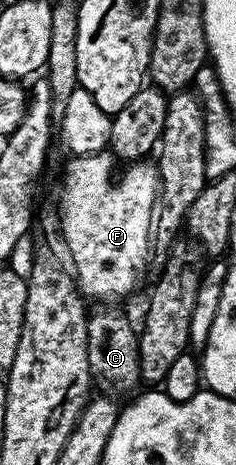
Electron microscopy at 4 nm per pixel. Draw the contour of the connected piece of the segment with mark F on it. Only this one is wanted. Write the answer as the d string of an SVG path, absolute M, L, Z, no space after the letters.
M111 152L95 153L85 157L72 157L69 165L64 169L64 178L60 181L60 233L64 236L64 245L68 248L68 253L72 256L71 268L74 270L74 280L83 296L91 299L97 297L100 303L116 303L119 297L128 297L136 289L136 284L140 281L140 276L144 273L144 268L148 265L148 249L150 253L150 238L154 233L154 210L158 205L158 194L160 192L160 175L155 164L148 165L147 160L137 161L129 164L128 169L117 179L112 174L114 158Z

